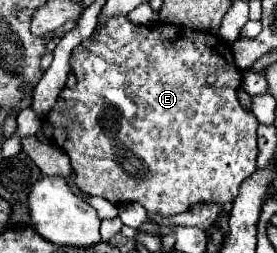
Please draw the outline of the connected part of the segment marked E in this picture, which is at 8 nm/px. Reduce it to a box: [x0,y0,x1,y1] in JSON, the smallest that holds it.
[45,16,257,216]

